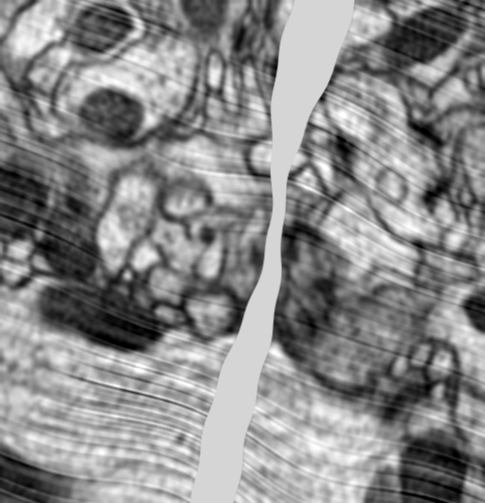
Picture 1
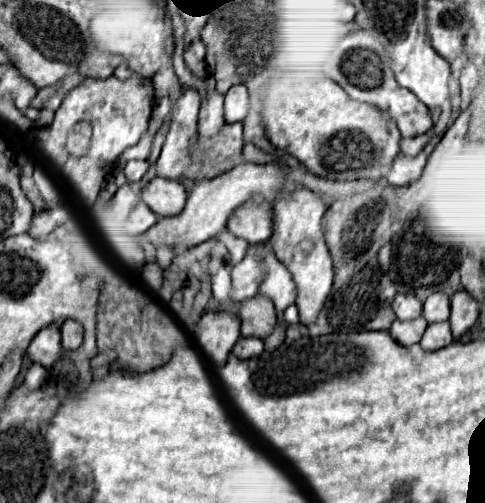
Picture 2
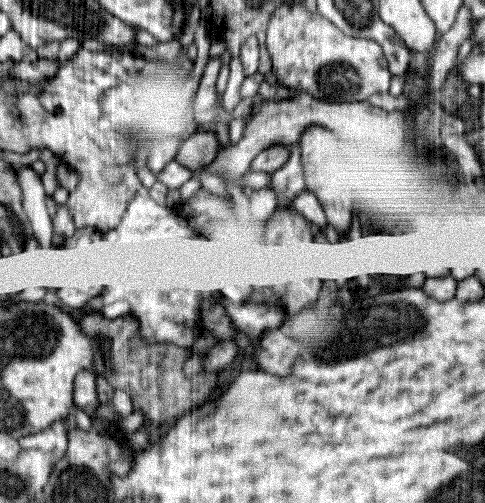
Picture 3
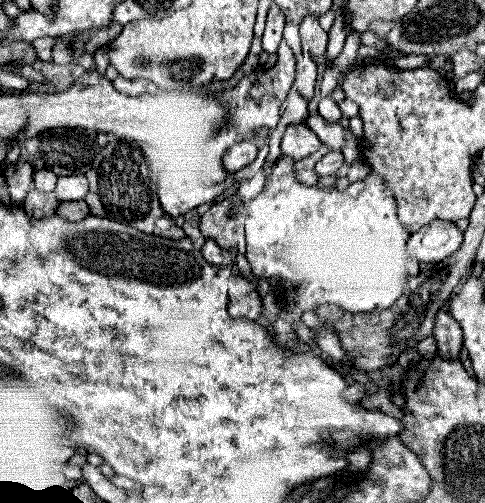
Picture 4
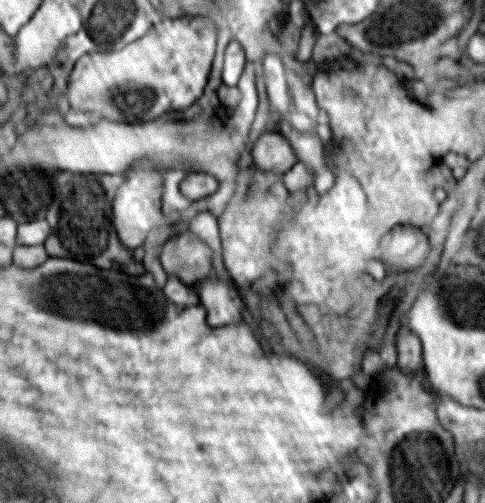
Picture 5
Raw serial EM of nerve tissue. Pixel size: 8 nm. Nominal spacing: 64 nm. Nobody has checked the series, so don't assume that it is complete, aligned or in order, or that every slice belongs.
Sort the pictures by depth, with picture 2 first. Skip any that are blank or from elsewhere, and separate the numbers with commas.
2, 1, 3, 5, 4

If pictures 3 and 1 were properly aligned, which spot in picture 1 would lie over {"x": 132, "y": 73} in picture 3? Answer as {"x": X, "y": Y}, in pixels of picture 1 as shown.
{"x": 357, "y": 92}

